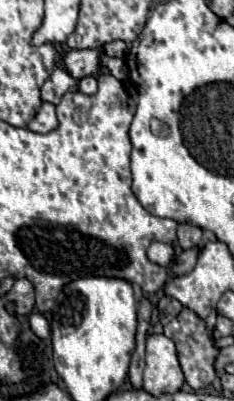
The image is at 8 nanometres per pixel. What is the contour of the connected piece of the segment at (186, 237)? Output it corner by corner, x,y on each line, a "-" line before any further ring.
179,224
177,236
179,236
181,248
193,248
201,242
201,228
191,226
191,224

